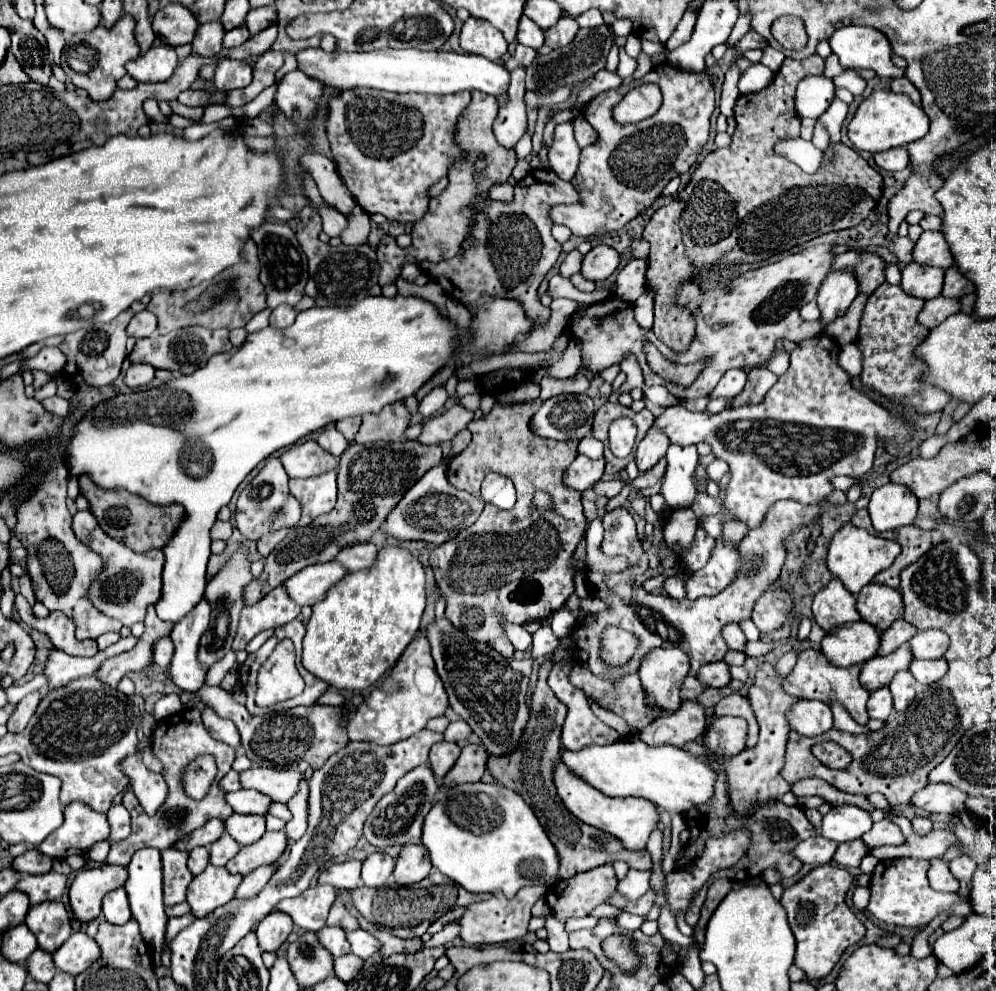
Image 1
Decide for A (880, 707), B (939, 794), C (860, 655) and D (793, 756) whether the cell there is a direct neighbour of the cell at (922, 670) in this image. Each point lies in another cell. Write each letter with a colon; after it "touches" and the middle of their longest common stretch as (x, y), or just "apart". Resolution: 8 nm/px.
A: apart
B: apart
C: apart
D: touches (937, 680)

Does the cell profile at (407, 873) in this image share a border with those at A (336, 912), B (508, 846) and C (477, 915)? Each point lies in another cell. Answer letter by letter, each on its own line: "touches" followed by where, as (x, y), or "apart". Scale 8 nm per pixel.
A: apart
B: touches (428, 854)
C: apart

